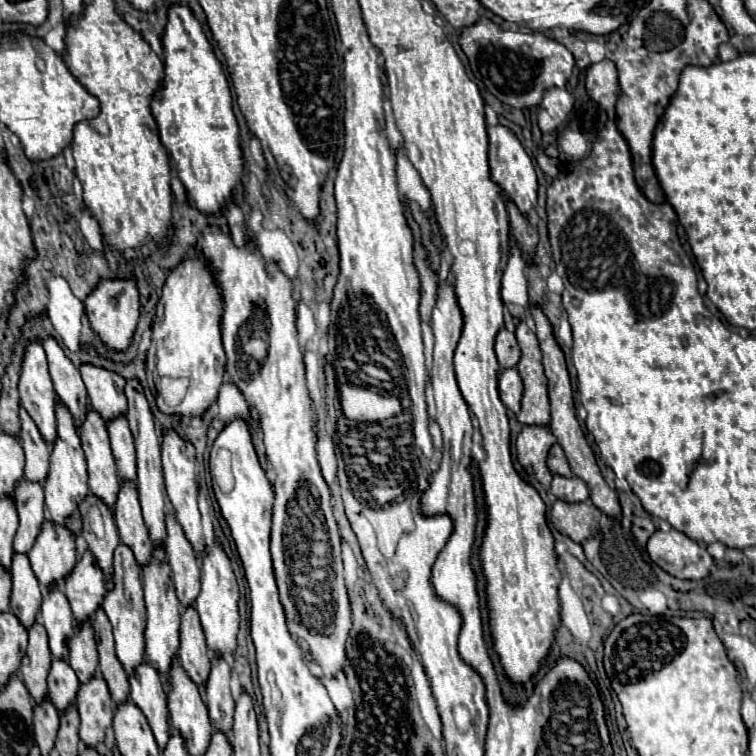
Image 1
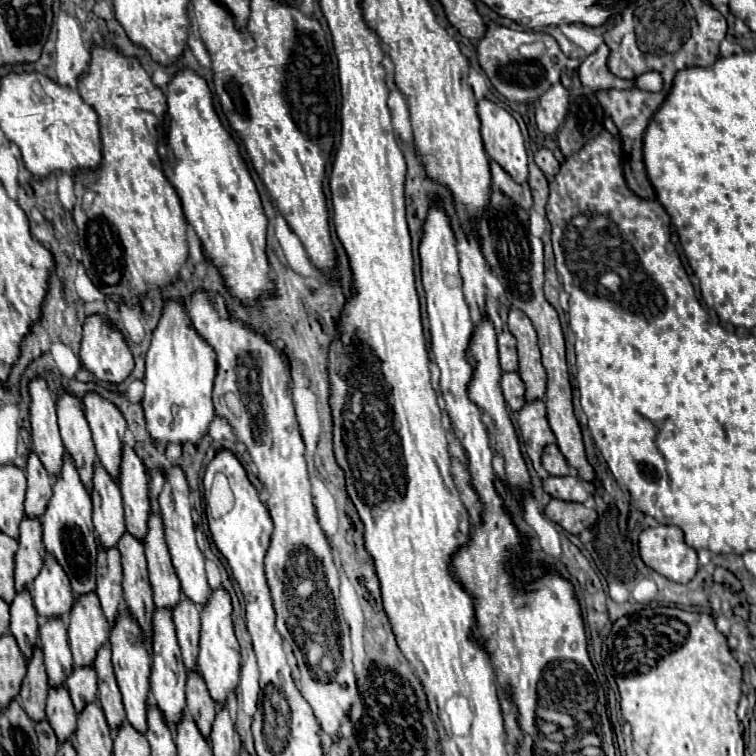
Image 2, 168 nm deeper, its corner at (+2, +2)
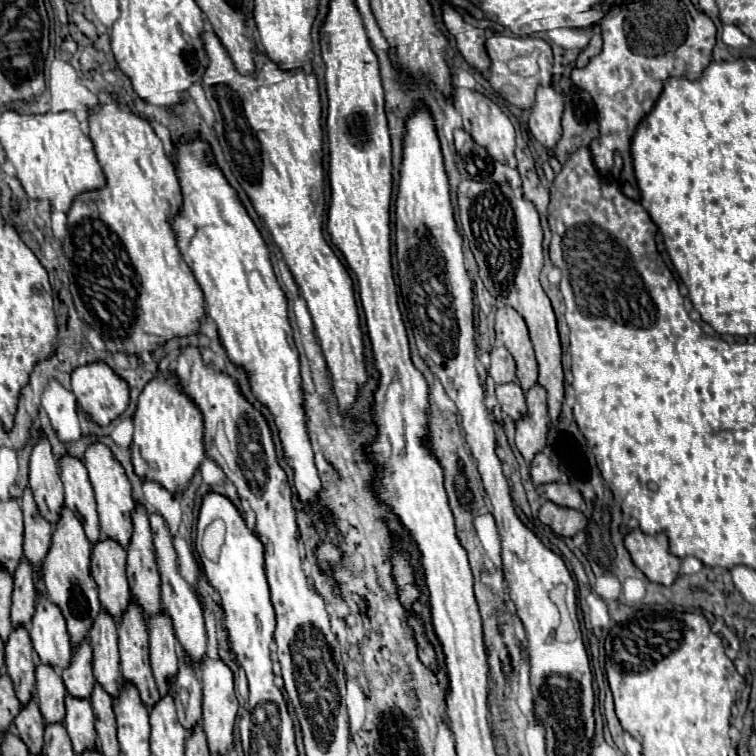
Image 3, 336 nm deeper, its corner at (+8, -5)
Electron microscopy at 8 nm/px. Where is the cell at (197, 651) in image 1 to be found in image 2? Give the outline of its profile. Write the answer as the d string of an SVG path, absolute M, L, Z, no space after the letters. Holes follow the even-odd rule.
M198 671L188 675L186 701L188 701L188 715L192 717L192 721L196 721L196 727L200 729L202 737L210 739L212 721L216 717L216 703L212 701L206 683Z

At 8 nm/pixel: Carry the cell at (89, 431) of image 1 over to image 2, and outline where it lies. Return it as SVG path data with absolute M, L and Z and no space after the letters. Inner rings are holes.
M98 461L94 471L92 503L94 503L94 515L92 515L94 529L98 533L102 549L108 551L118 545L120 537L126 533L126 525L124 525L124 507L122 507L120 487L100 467Z

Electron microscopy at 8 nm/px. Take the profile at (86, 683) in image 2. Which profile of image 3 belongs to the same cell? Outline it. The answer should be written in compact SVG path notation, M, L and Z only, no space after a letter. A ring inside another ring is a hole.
M66 694L64 726L72 738L72 746L74 746L76 754L86 748L96 746L94 714L92 714L92 704L88 698L78 698L78 696Z

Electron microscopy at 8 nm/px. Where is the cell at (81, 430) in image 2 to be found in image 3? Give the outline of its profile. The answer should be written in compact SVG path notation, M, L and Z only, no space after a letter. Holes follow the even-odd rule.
M70 454L62 456L60 458L60 478L64 484L66 506L74 510L74 514L82 520L88 540L96 542L100 538L98 512L96 512L94 490L92 490L84 462Z

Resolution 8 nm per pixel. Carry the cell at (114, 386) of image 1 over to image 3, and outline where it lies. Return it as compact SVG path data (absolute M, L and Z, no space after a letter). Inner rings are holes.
M92 442L86 448L84 464L88 468L90 482L94 486L94 494L96 494L96 502L98 502L98 516L100 516L102 536L114 538L122 546L126 546L128 540L130 540L130 532L132 532L130 512L134 508L134 500L132 500L132 488L130 488L130 482L128 482L128 476L126 476L122 464L116 460L112 450L102 442Z

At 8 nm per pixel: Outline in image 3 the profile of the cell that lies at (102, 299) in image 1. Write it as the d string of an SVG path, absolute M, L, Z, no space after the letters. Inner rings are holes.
M98 360L98 362L92 362L92 364L78 366L78 368L72 372L72 392L76 394L78 406L80 406L94 422L106 426L110 420L114 420L116 416L120 416L120 414L126 410L130 388L128 388L128 382L126 382L122 376L118 376L104 360Z

